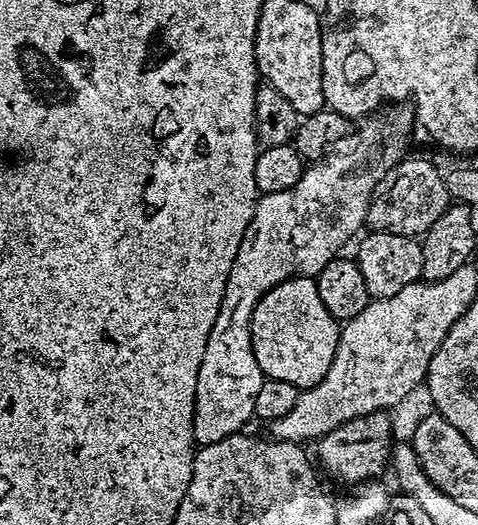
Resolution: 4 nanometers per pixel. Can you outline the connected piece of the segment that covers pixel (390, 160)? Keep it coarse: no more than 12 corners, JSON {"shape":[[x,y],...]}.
{"shape":[[413,108],[259,196],[196,379],[194,439],[254,417],[258,300],[317,278],[407,156]]}

